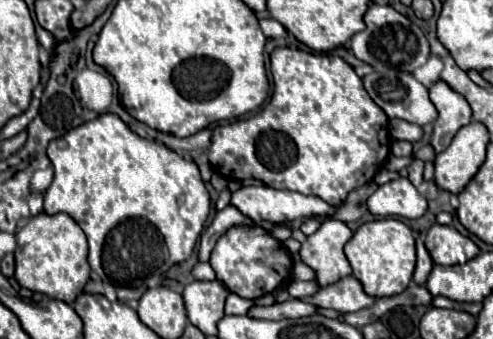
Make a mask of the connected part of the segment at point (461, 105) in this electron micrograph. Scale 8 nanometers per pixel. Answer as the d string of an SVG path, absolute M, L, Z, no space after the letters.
M437 80L429 86L429 98L435 104L439 116L433 122L431 144L435 152L443 152L459 128L467 126L473 120L471 108L463 94L455 92L447 82Z

